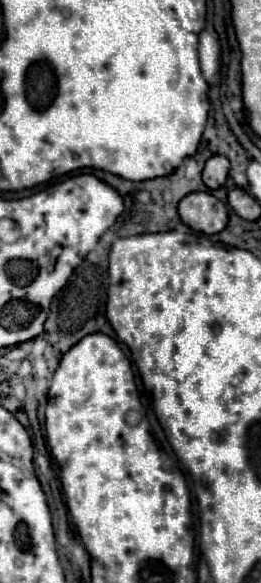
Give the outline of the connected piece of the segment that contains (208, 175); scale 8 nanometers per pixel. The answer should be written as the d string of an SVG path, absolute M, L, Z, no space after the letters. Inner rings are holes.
M214 155L206 161L206 167L204 167L204 173L202 173L202 181L206 183L208 189L218 189L226 183L226 177L228 177L228 171L230 171L230 161L222 155Z

